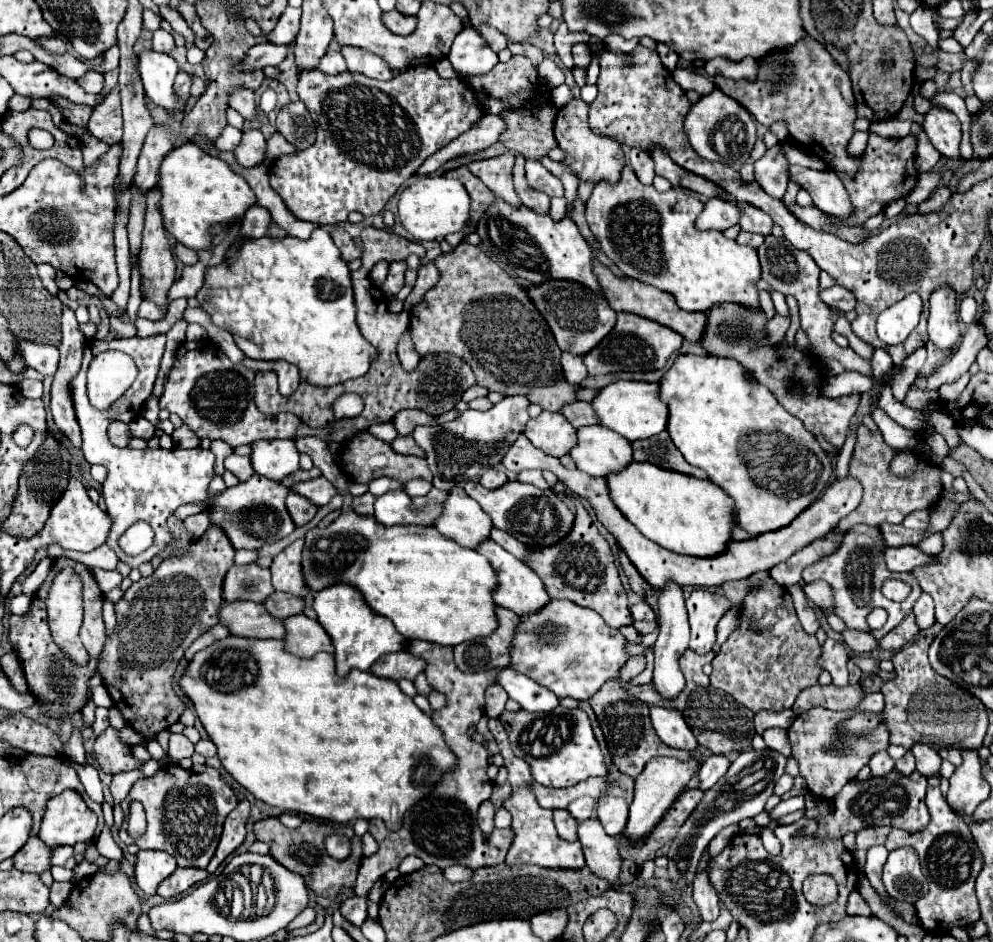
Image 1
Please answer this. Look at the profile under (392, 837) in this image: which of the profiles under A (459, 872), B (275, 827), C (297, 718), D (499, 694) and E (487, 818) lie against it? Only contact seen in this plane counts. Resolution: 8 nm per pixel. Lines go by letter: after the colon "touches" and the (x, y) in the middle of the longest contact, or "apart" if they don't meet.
A: touches (460, 865)
B: touches (357, 873)
C: touches (433, 789)
D: touches (485, 697)
E: touches (477, 823)

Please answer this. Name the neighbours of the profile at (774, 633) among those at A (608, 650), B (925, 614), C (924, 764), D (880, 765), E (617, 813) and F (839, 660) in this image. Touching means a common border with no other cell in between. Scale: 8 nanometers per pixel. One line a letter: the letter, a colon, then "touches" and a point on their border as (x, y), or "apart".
A: apart
B: apart
C: apart
D: apart
E: apart
F: touches (816, 659)

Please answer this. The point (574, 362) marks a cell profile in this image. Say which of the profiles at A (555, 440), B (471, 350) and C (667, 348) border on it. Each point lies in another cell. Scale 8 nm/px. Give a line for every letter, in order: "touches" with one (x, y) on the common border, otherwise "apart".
A: apart
B: touches (562, 373)
C: touches (584, 365)

